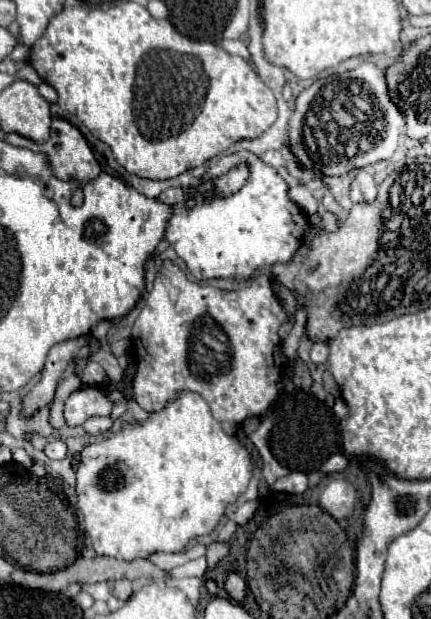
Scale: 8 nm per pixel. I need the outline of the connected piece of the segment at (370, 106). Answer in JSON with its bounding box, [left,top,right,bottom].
[290,61,404,175]

